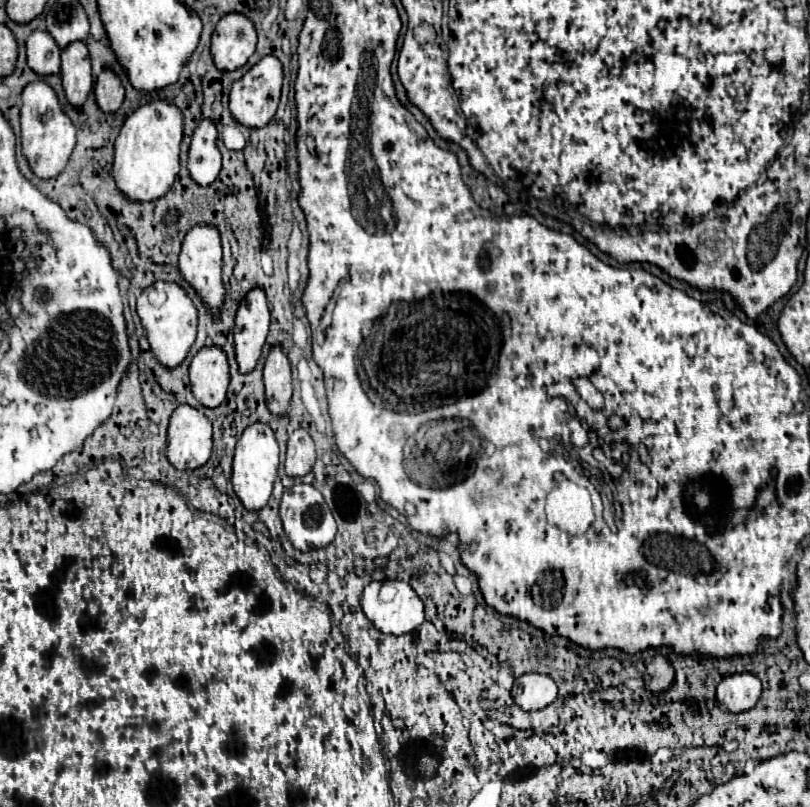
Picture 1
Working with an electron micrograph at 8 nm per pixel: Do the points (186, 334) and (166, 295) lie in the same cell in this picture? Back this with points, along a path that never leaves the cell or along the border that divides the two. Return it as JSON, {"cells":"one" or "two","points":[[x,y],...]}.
{"cells":"one","points":[[174,313]]}

